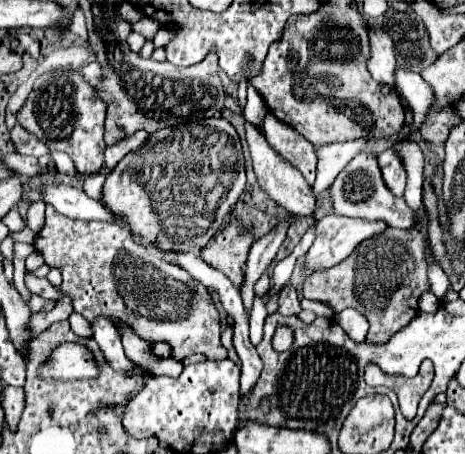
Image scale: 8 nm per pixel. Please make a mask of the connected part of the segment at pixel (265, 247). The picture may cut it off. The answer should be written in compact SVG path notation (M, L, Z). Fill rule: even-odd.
M280 219L280 225L270 231L266 237L256 241L250 249L246 267L244 267L244 281L240 285L240 297L244 301L244 307L252 311L252 301L254 301L254 285L256 281L270 269L272 261L278 255L280 245L286 239L286 229L290 225L290 219Z

